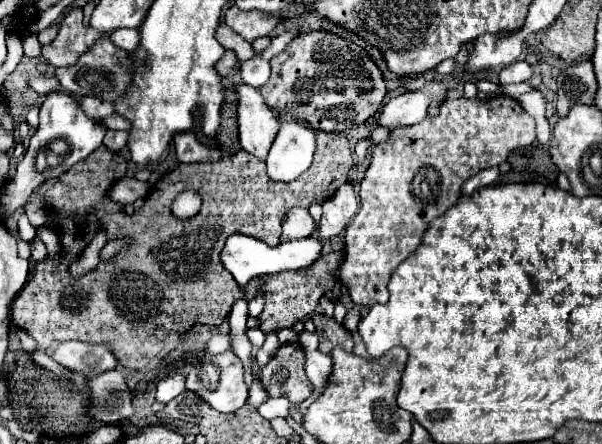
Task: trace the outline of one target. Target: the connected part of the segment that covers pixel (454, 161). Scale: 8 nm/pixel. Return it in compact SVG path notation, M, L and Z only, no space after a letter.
M494 95L490 99L446 99L440 105L436 117L426 117L422 123L412 127L398 127L392 131L390 145L376 145L372 149L370 167L360 181L360 211L354 215L346 229L346 259L342 263L340 279L350 289L350 299L356 305L372 307L388 301L388 279L394 269L412 255L418 247L422 233L432 219L444 215L452 203L458 201L462 185L482 169L496 167L508 159L510 151L532 145L536 139L534 119L522 109L522 105L508 95Z

